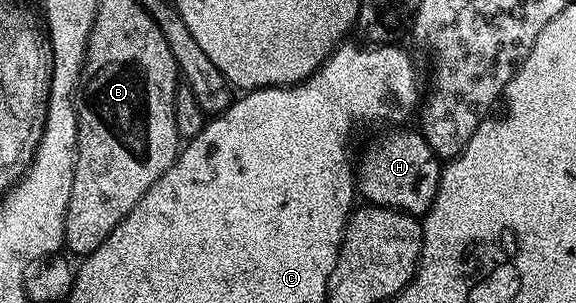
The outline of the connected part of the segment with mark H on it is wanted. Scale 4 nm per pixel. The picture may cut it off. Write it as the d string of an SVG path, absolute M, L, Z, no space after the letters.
M394 128L382 138L382 146L370 146L356 162L356 190L371 206L387 206L405 214L424 216L433 208L443 163L417 129Z

